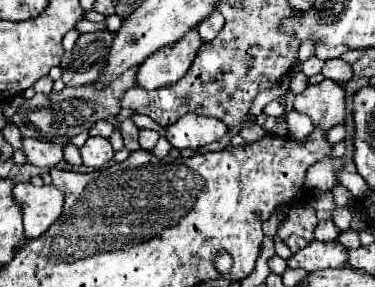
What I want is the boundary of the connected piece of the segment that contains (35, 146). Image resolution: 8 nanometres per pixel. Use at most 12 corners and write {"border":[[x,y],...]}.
{"border":[[23,138],[27,164],[57,168],[63,160],[61,144]]}

